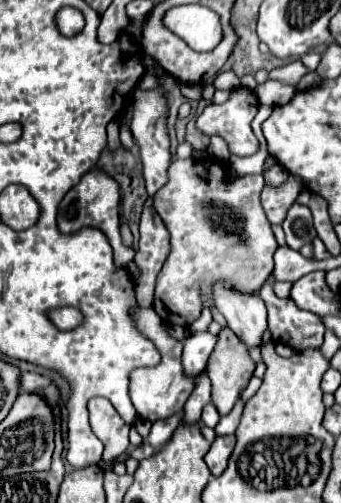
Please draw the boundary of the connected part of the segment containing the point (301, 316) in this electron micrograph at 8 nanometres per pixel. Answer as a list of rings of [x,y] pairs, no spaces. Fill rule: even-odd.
[[[270,275],[260,289],[260,295],[268,307],[268,329],[276,343],[284,343],[296,351],[320,347],[324,337],[322,319],[310,311],[300,311],[292,299],[280,299],[274,295],[274,275]]]

